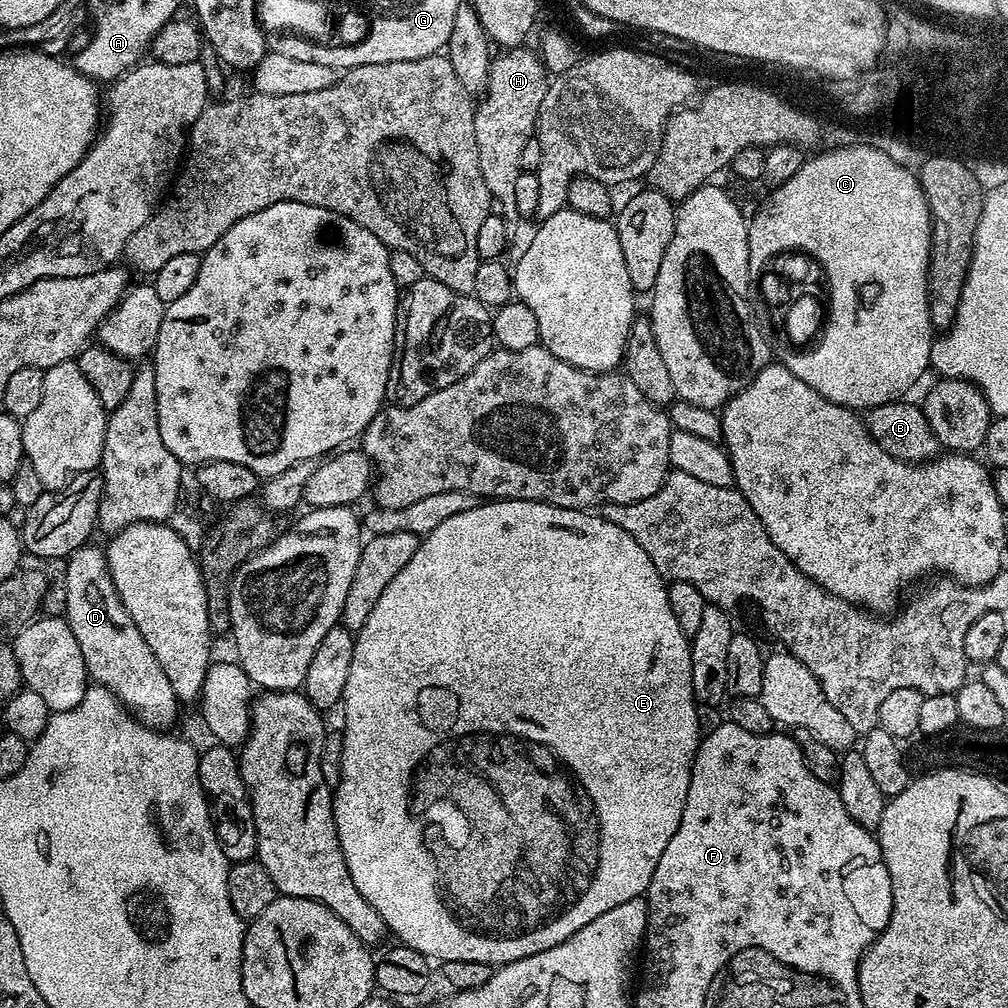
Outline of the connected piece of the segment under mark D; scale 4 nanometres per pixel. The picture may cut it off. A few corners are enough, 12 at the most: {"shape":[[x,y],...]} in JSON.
{"shape":[[67,557],[64,608],[89,677],[168,730],[170,678],[116,593],[108,557]]}

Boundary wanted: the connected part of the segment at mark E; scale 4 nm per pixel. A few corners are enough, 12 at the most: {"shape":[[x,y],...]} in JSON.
{"shape":[[489,499],[355,633],[338,842],[436,962],[644,896],[700,732],[614,522]]}

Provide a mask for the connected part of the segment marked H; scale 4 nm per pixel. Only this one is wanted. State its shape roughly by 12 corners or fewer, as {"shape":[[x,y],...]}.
{"shape":[[527,47],[491,61],[475,107],[487,192],[503,204],[505,259],[537,227],[515,205],[521,156],[548,87]]}

